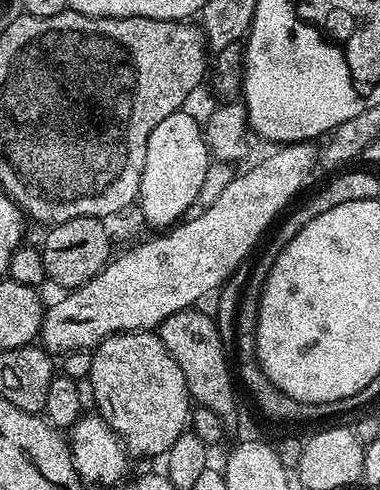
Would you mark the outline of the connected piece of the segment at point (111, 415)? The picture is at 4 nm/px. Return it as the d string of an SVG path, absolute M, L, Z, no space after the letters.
M124 331L120 335L109 335L92 352L88 385L94 394L94 403L98 406L95 407L97 414L102 416L133 454L135 451L138 455L165 456L166 451L176 445L176 437L187 430L192 414L192 400L188 381L184 381L184 373L180 373L180 365L176 365L164 341L149 331Z

